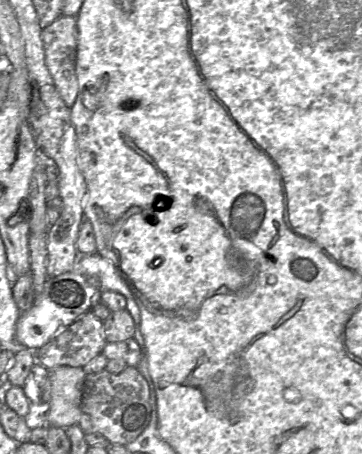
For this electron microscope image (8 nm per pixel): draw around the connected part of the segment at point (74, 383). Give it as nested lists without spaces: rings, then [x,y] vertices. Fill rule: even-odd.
[[[59,366],[49,372],[51,400],[48,412],[41,417],[29,413],[23,418],[39,418],[39,427],[66,429],[78,425],[81,418],[81,404],[86,374],[82,367]]]

